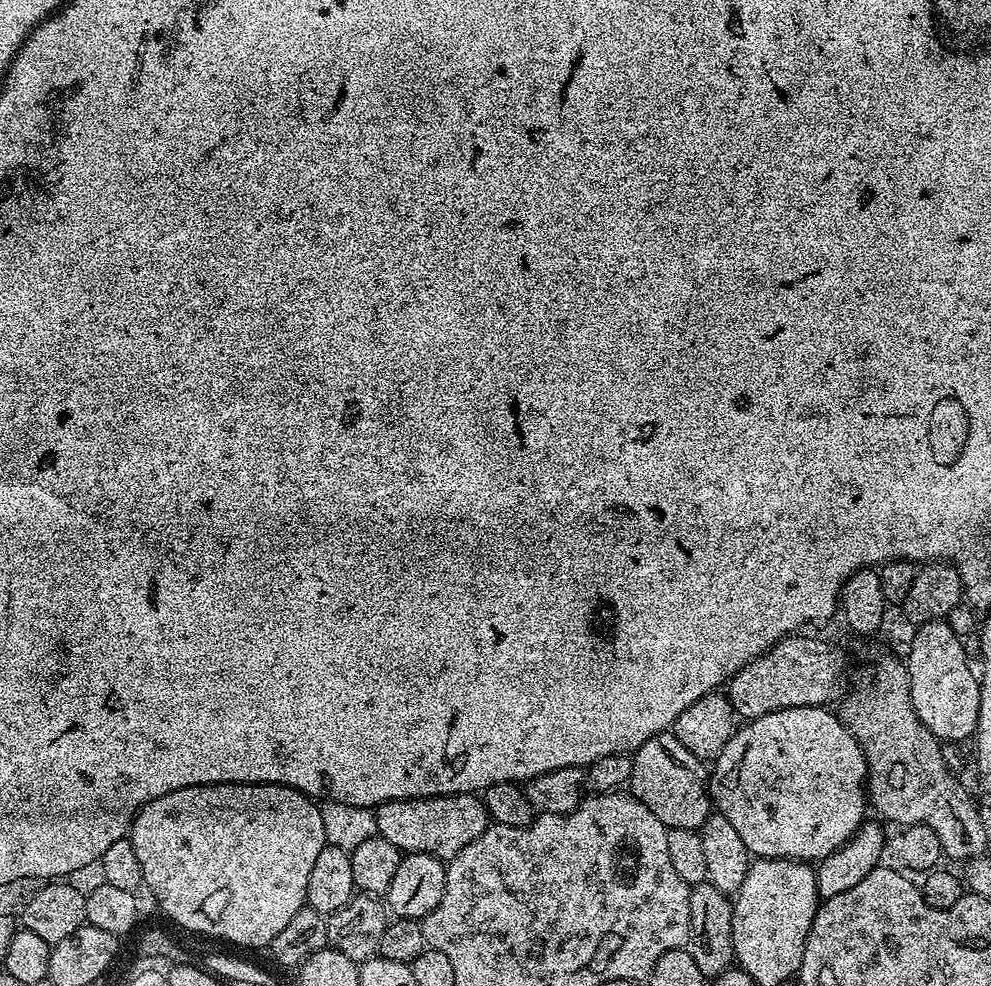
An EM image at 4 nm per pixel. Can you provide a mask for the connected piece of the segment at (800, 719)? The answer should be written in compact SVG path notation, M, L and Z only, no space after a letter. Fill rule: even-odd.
M827 707L819 708L787 708L770 714L762 714L757 720L749 720L741 723L733 731L732 736L722 746L715 760L711 761L710 771L706 776L706 787L710 797L710 804L719 815L734 826L734 831L746 842L749 853L753 857L765 860L802 860L805 862L819 862L830 855L834 849L839 848L845 840L851 837L852 833L865 823L864 808L866 809L866 775L867 768L864 762L864 755L858 746L855 738L848 733L844 724L837 715L828 713Z

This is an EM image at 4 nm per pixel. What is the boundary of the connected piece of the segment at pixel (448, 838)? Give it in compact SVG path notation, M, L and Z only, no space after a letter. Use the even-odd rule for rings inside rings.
M455 792L452 796L427 796L413 800L391 800L377 804L376 835L394 842L401 853L421 852L445 862L452 859L481 834L490 823L484 801L470 792Z

